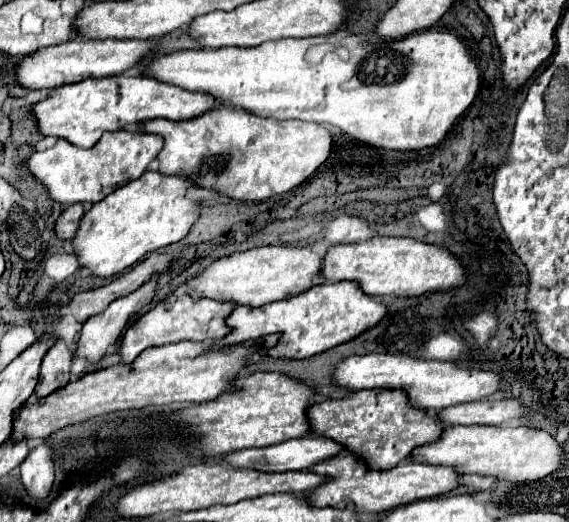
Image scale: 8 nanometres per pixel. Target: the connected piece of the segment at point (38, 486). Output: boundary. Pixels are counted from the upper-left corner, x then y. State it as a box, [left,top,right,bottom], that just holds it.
[21,444,53,500]

